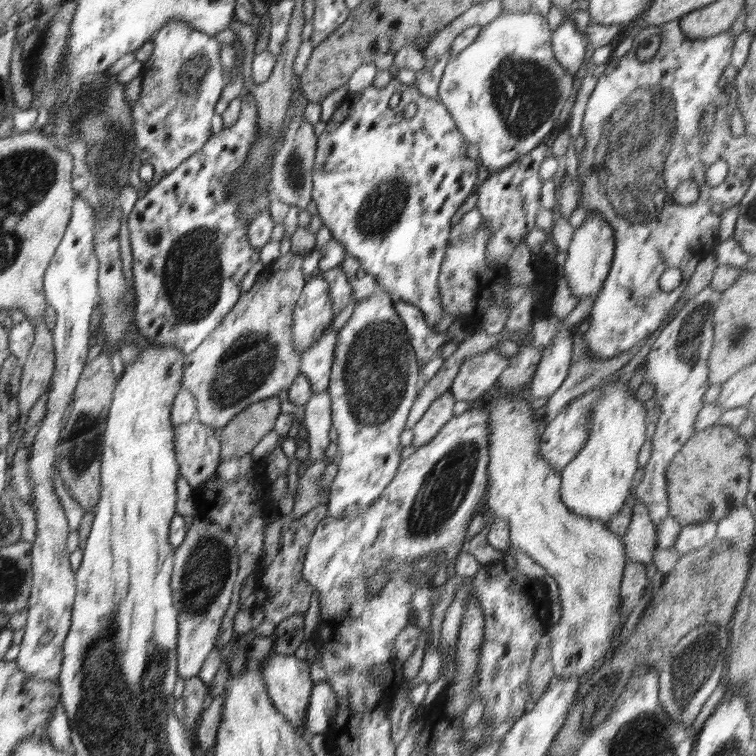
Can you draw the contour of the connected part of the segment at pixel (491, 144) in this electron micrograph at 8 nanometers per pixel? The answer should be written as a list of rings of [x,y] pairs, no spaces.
[[[532,8],[528,12],[504,12],[501,13],[494,21],[490,22],[487,26],[482,27],[478,38],[470,44],[465,50],[462,50],[458,55],[450,58],[446,69],[442,75],[440,88],[438,90],[438,100],[442,105],[446,106],[451,117],[454,119],[458,130],[462,136],[469,142],[477,147],[478,162],[481,166],[487,167],[486,170],[496,172],[502,171],[504,168],[516,163],[518,159],[528,155],[533,148],[536,148],[540,143],[548,141],[552,129],[557,126],[559,122],[558,116],[560,110],[564,108],[569,96],[574,87],[575,76],[572,72],[566,72],[566,69],[554,59],[554,50],[552,49],[552,32],[548,20],[540,13]]]

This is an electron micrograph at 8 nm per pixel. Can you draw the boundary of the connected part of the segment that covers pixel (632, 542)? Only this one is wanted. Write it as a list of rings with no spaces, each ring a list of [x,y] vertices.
[[[636,501],[632,521],[621,538],[627,562],[649,564],[657,547],[657,530],[650,521],[648,507]]]

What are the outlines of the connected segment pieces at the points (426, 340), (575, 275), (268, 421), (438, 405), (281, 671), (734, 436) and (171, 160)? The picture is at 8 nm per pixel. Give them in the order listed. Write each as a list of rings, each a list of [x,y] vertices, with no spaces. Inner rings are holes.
[[[394,300],[394,309],[403,320],[407,333],[411,338],[411,345],[418,359],[419,370],[436,354],[445,342],[445,333],[434,332],[429,327],[422,311],[412,304]]]
[[[587,211],[587,217],[582,226],[575,229],[564,262],[564,277],[567,279],[572,297],[583,298],[597,297],[602,290],[602,285],[608,276],[614,258],[615,240],[611,224],[608,224],[601,214]]]
[[[278,396],[260,399],[239,412],[224,428],[220,437],[221,460],[248,454],[273,429],[280,414]]]
[[[448,389],[443,395],[438,396],[422,418],[411,428],[413,444],[416,448],[428,444],[438,431],[454,416],[452,407],[455,400],[452,391]]]
[[[273,652],[260,671],[272,704],[294,725],[294,730],[304,736],[306,709],[314,683],[311,679],[311,663],[302,661],[295,655]]]
[[[714,424],[706,430],[696,431],[674,455],[665,472],[669,514],[681,526],[702,524],[706,521],[714,521],[717,524],[733,509],[745,505],[750,467],[749,445],[747,440],[738,433],[738,425]]]
[[[172,20],[156,33],[153,40],[153,52],[142,68],[142,91],[138,101],[131,107],[133,140],[135,140],[134,158],[130,166],[129,187],[136,190],[148,190],[160,182],[167,174],[173,172],[186,159],[199,152],[200,148],[213,135],[211,128],[214,107],[221,93],[227,86],[225,73],[220,63],[222,46],[216,36],[208,35],[198,29],[192,29],[188,22]],[[151,164],[154,168],[153,179],[143,181],[138,176],[142,165]]]

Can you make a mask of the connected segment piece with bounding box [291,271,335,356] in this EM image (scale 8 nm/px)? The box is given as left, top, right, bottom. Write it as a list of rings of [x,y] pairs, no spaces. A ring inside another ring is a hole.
[[[315,272],[302,289],[301,296],[298,298],[297,307],[293,312],[293,326],[291,328],[291,335],[293,336],[293,347],[301,354],[310,348],[317,340],[322,338],[325,330],[333,323],[335,314],[328,314],[324,312],[330,304],[329,297],[329,283],[324,280],[323,273]]]

